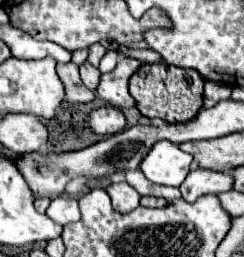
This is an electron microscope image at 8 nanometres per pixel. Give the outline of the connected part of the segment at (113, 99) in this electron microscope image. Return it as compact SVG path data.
M121 59L111 73L101 75L101 83L99 83L97 91L95 91L97 97L105 99L109 105L113 105L117 109L135 107L133 97L127 93L127 85L129 85L129 77L139 67L141 67L141 63L135 61L135 59Z

